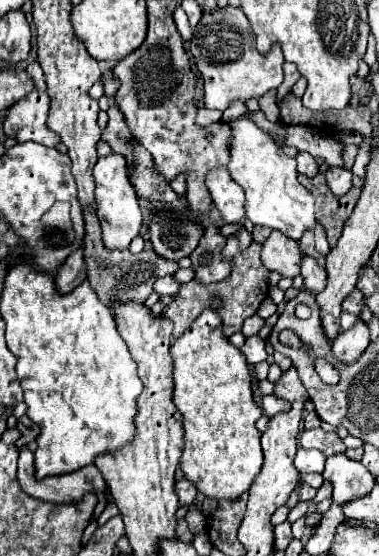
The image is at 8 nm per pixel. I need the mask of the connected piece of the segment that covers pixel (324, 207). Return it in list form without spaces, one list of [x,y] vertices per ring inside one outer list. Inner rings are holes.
[[[322,172],[316,174],[314,178],[298,176],[298,180],[302,186],[306,186],[312,192],[312,196],[316,200],[316,220],[324,226],[324,230],[328,234],[328,244],[330,244],[330,248],[334,248],[342,234],[342,224],[352,214],[362,190],[352,186],[350,192],[346,192],[344,196],[336,196],[326,186],[326,178]]]

